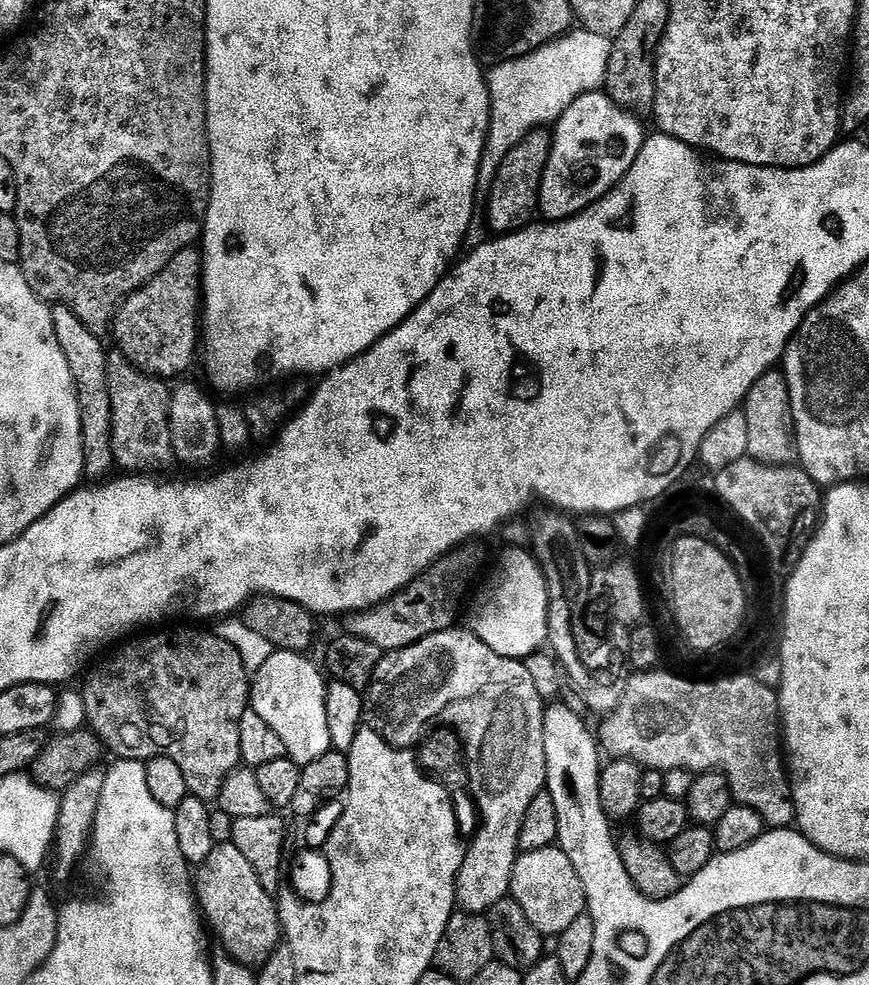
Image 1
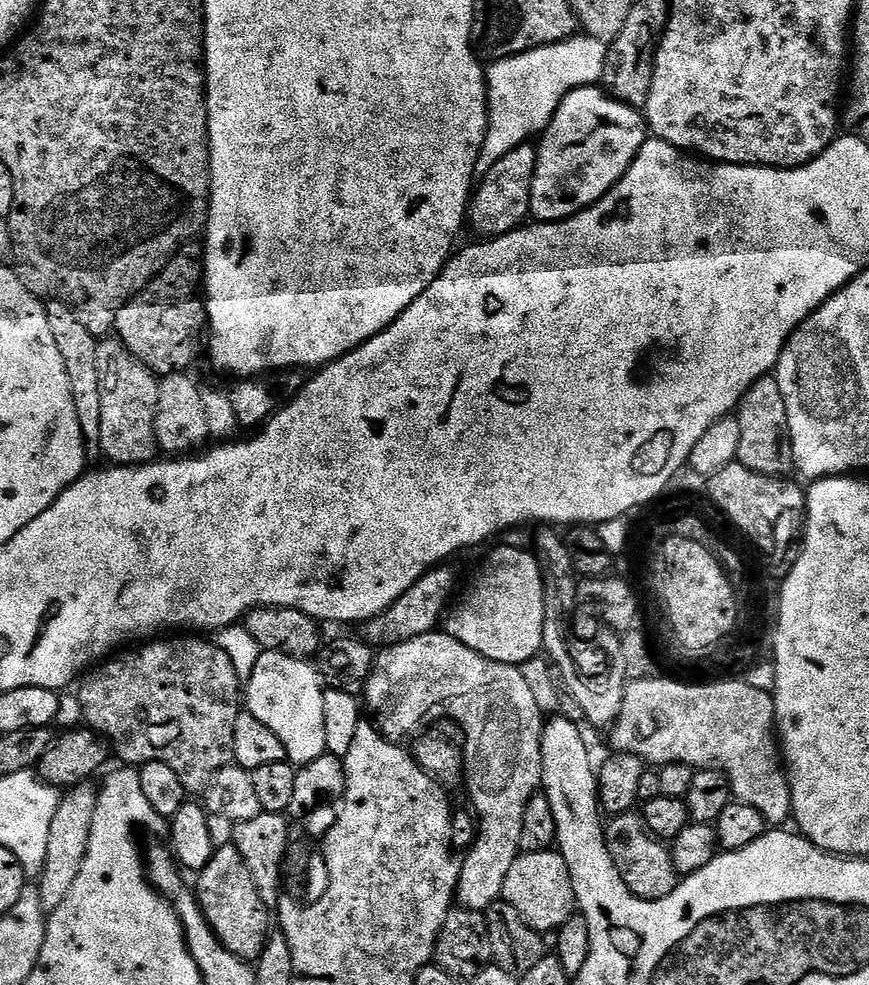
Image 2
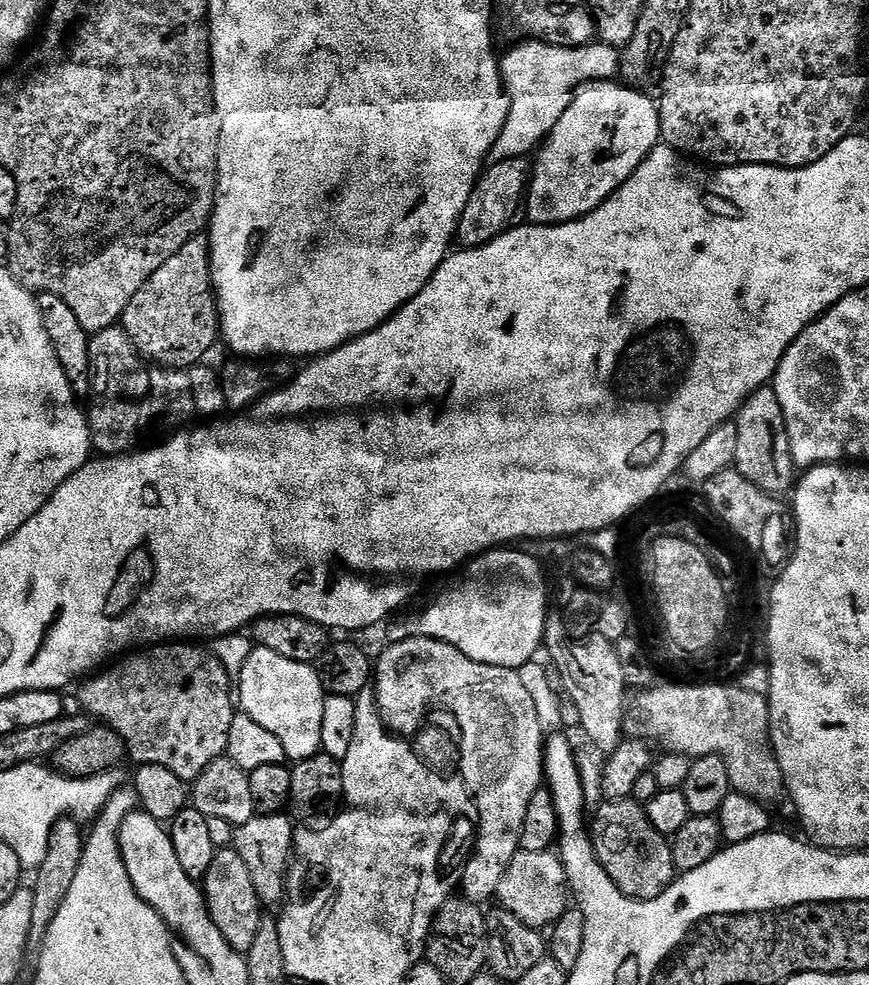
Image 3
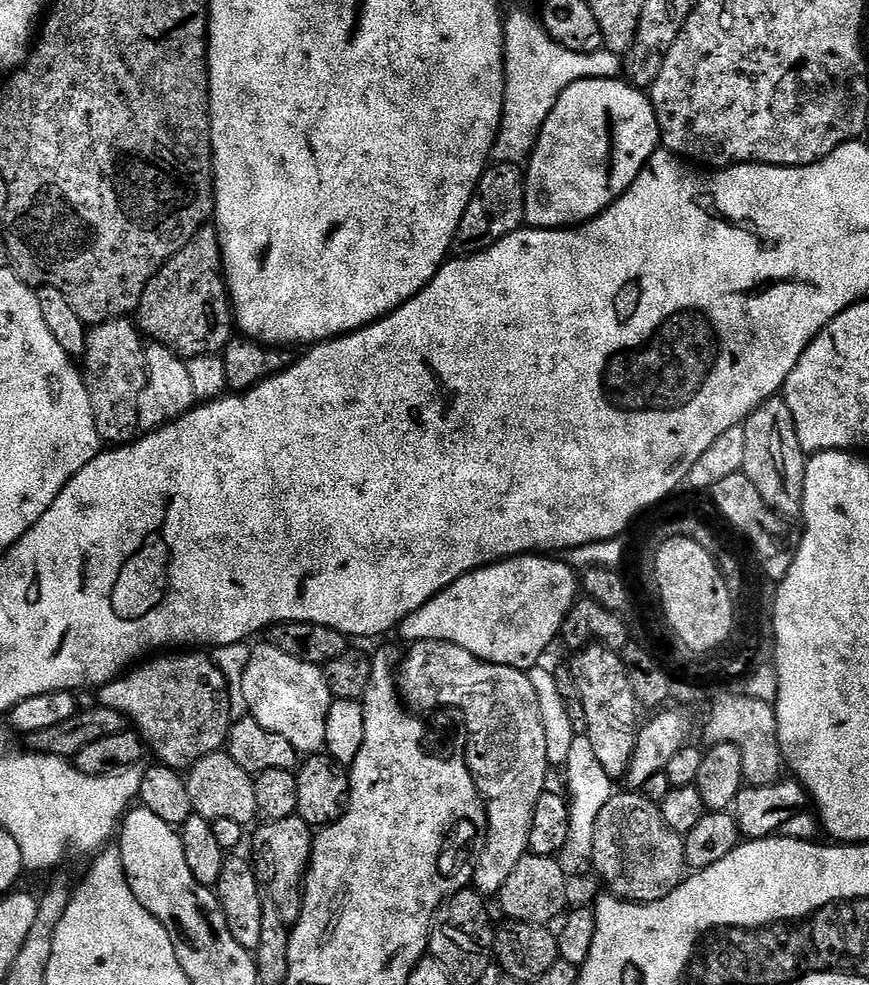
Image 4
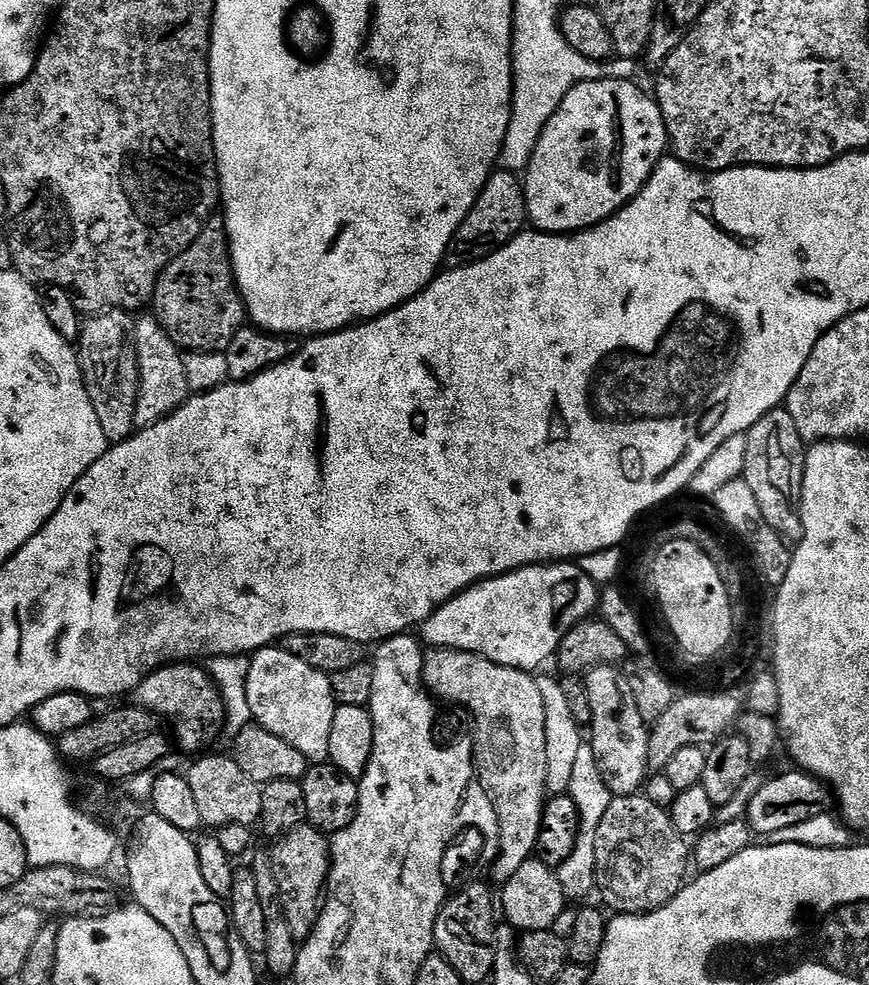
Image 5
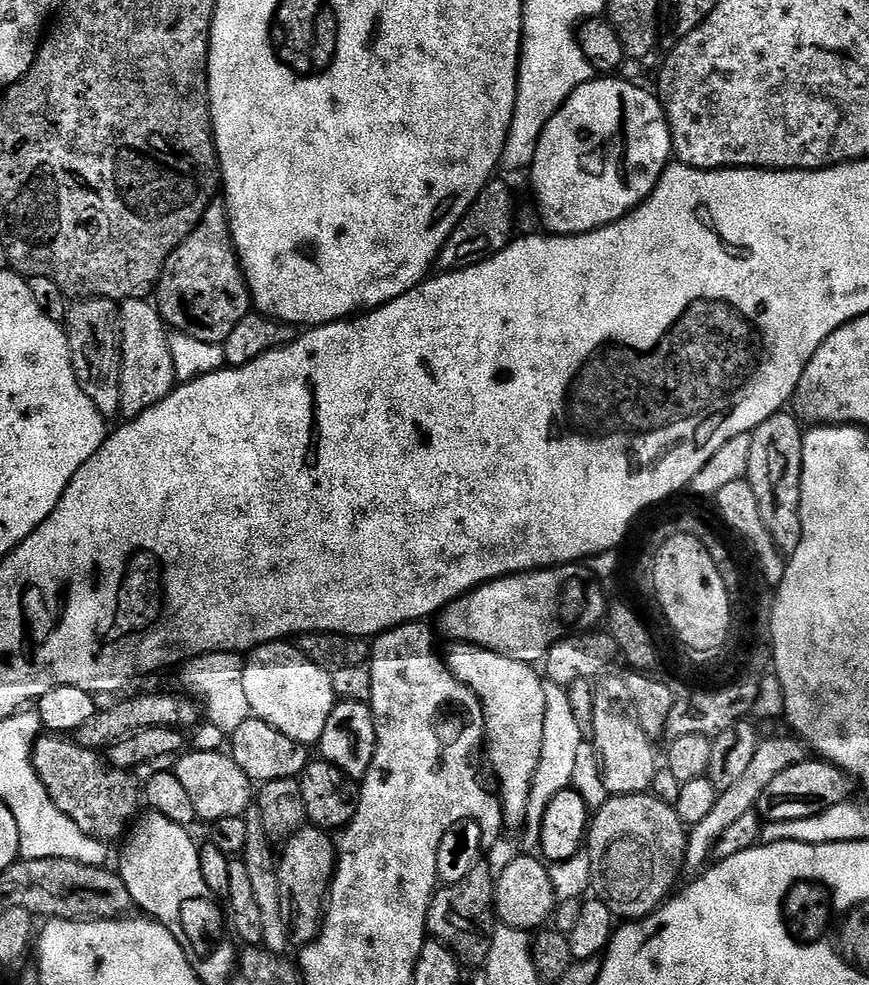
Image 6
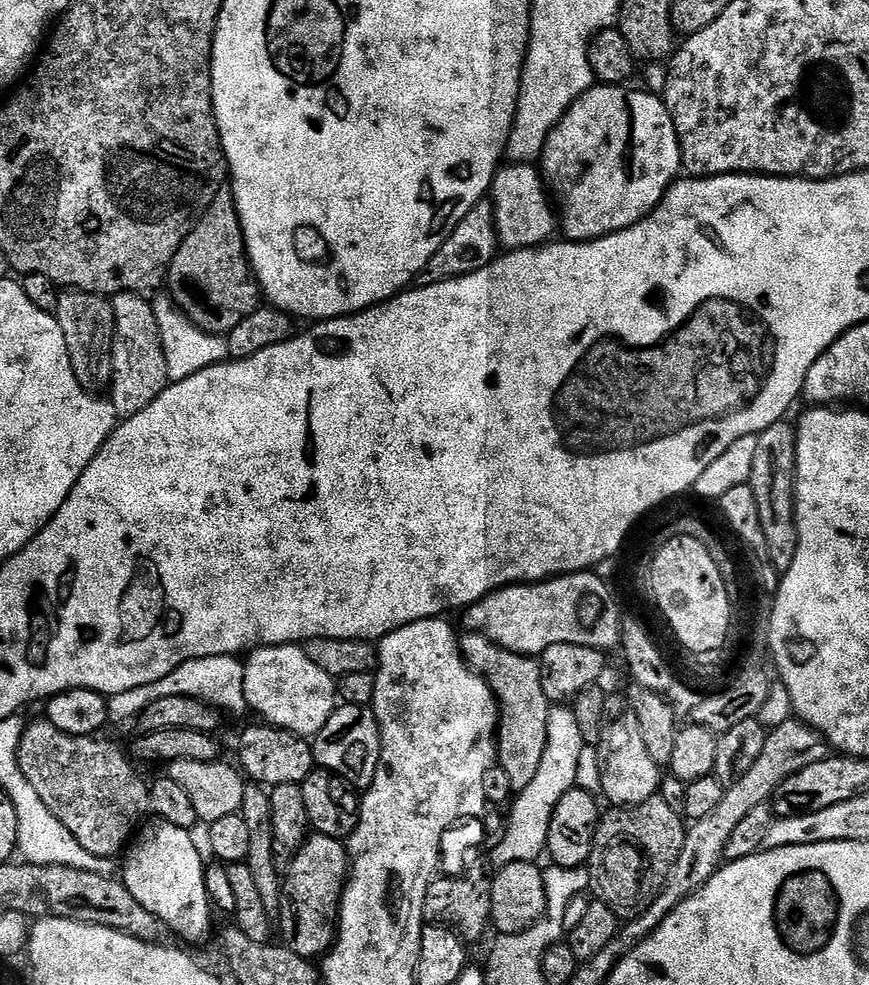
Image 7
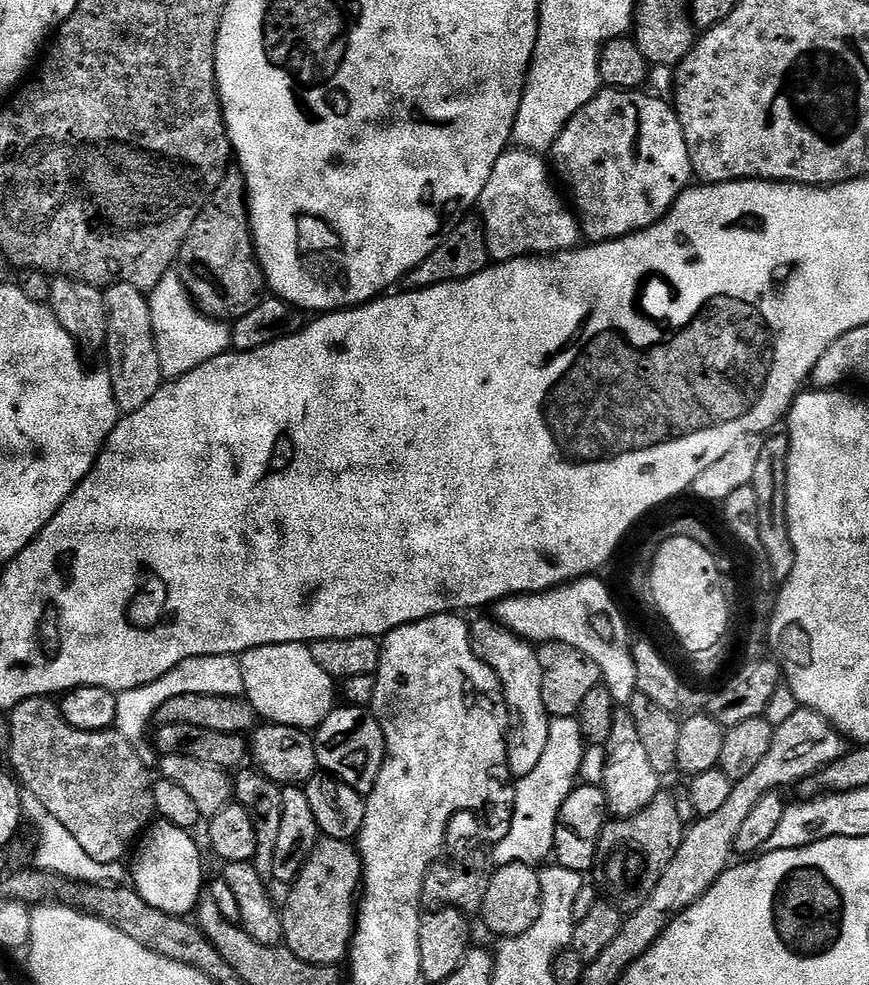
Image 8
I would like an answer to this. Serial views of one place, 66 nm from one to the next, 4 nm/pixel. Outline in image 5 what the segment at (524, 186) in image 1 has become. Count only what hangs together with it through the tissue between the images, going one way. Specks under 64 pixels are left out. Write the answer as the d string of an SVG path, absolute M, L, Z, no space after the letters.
M493 171L488 177L486 186L478 194L470 214L466 214L462 226L458 226L455 243L450 249L451 255L464 256L471 248L476 254L487 254L502 244L510 243L525 227L527 215L528 208L524 204L524 186L521 177L514 172Z

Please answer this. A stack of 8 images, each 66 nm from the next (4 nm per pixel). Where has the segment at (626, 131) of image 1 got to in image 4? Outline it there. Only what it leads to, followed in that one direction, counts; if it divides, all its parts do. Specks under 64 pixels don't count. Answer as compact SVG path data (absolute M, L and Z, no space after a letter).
M620 78L607 80L579 80L574 82L556 100L556 105L551 114L546 118L539 136L536 138L536 149L526 164L524 177L524 218L533 228L575 228L588 220L593 220L598 214L602 214L617 196L621 196L625 190L638 178L640 171L648 165L648 160L661 147L660 127L656 121L656 111L652 108L652 101L641 89L633 88L631 84Z

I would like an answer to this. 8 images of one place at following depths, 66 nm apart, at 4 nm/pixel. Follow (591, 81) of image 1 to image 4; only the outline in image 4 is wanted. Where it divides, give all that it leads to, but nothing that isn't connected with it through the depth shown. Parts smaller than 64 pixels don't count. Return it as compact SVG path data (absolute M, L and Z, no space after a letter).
M512 12L509 16L507 13L504 20L504 113L492 147L492 160L497 164L527 161L536 149L536 138L546 118L554 110L558 97L567 88L579 80L607 80L621 75L622 68L619 63L596 64L596 59L595 55L571 52L557 44L533 13L532 16L528 12Z

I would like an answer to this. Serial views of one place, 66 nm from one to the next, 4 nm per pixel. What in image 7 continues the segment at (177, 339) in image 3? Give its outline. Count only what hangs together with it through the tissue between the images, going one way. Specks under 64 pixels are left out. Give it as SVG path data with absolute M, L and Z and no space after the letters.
M222 187L218 194L214 194L214 202L210 202L208 209L201 214L182 246L178 246L178 254L174 254L172 265L168 268L166 288L172 303L186 318L190 318L190 322L194 322L194 326L215 336L227 337L228 332L238 326L238 322L250 318L250 314L262 306L260 283L252 273L252 263L248 261L248 247L244 244L244 231L231 187Z

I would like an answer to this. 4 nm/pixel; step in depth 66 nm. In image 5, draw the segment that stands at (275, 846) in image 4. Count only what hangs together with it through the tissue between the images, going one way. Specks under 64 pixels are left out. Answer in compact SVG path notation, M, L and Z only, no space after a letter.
M305 822L294 824L270 852L276 881L280 887L280 902L284 905L286 926L290 926L297 937L303 938L312 930L321 907L322 891L330 867L330 840L325 833Z

